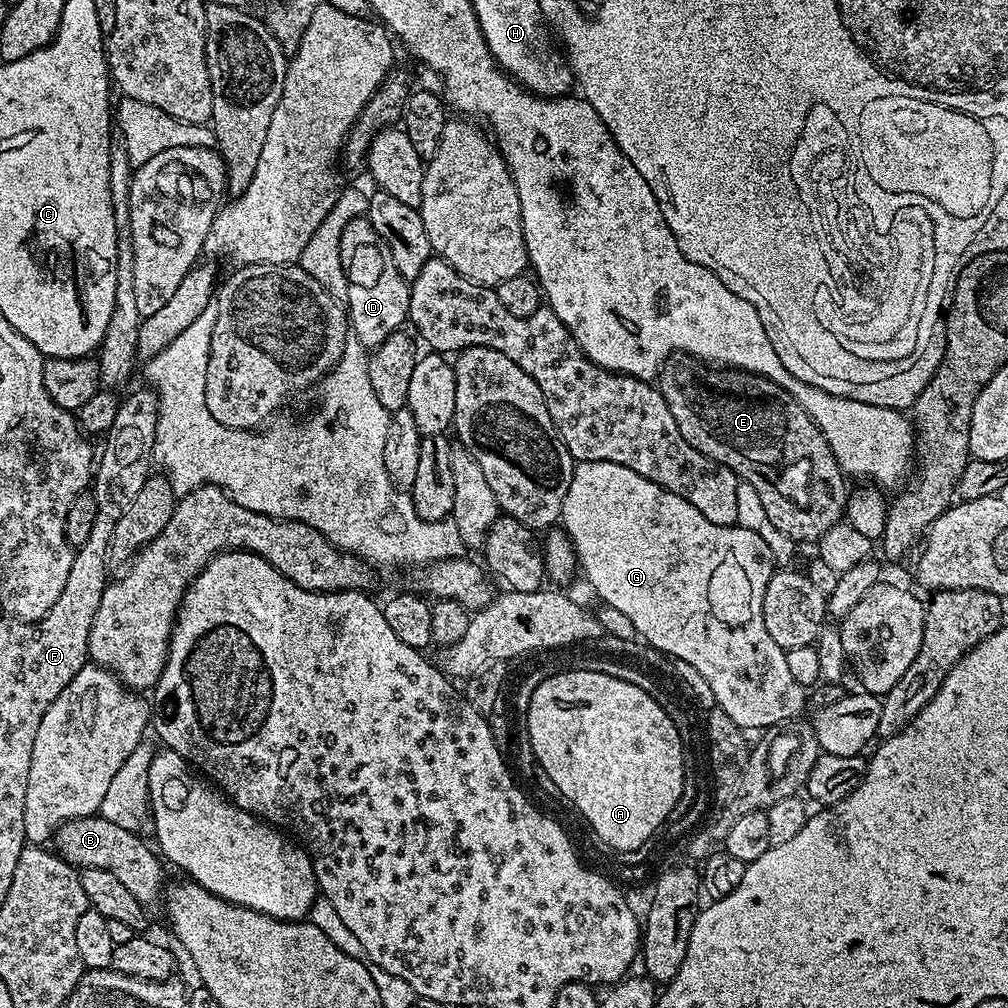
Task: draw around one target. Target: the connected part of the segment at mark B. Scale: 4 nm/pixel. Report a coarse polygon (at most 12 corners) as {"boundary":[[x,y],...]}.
{"boundary":[[99,814],[56,829],[56,855],[107,870],[151,906],[165,891],[153,845]]}

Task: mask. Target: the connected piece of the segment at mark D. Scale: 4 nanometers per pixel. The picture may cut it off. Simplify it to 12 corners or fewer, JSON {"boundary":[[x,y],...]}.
{"boundary":[[366,218],[341,264],[351,335],[369,350],[401,331],[409,281]]}

